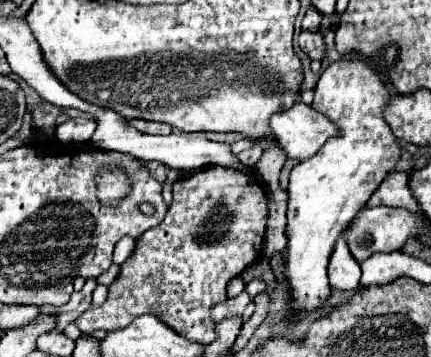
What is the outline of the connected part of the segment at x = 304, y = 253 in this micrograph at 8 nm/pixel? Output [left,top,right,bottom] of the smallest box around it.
[283,47,401,325]

